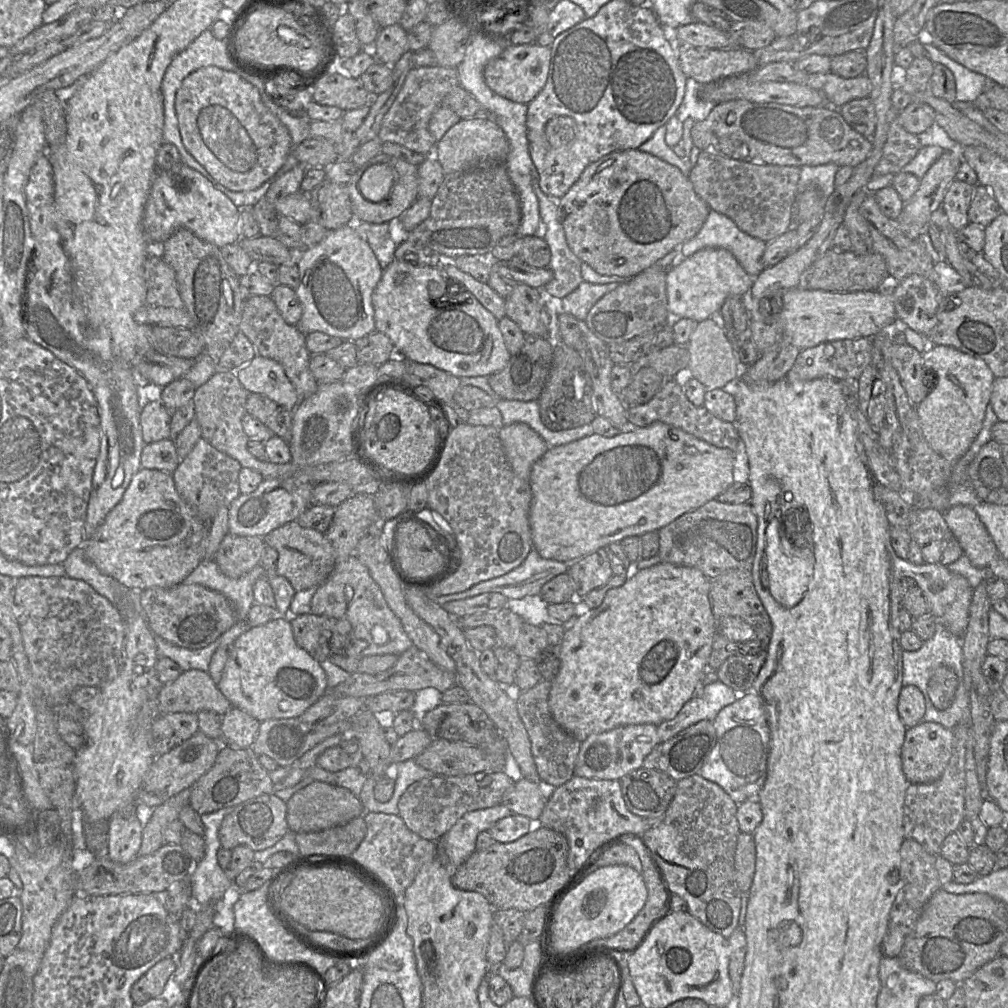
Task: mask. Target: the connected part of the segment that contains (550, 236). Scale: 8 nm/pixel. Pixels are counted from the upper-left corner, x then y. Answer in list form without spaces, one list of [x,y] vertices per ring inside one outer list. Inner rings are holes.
[[[533,179],[533,190],[538,197],[540,217],[544,224],[542,239],[548,244],[551,252],[550,262],[546,268],[553,272],[552,280],[542,288],[536,289],[542,289],[549,295],[562,299],[573,292],[584,281],[581,276],[582,261],[572,252],[567,244],[565,232],[559,220],[557,200],[541,190],[538,179]]]

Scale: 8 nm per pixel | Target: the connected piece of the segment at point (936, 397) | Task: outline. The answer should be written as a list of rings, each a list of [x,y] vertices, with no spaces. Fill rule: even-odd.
[[[929,345],[923,353],[926,371],[924,384],[932,386],[930,394],[916,406],[923,434],[934,451],[957,462],[970,449],[979,434],[990,403],[996,377],[982,359],[947,345]]]

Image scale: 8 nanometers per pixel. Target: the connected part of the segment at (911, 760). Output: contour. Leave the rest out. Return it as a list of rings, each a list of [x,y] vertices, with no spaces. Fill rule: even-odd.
[[[920,722],[906,731],[902,770],[910,784],[938,780],[953,752],[953,731],[934,722]]]

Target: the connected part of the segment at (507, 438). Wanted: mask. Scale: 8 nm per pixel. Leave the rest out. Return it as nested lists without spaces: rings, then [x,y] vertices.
[[[524,423],[504,425],[499,430],[507,460],[516,475],[529,480],[533,464],[549,446],[533,429]]]

